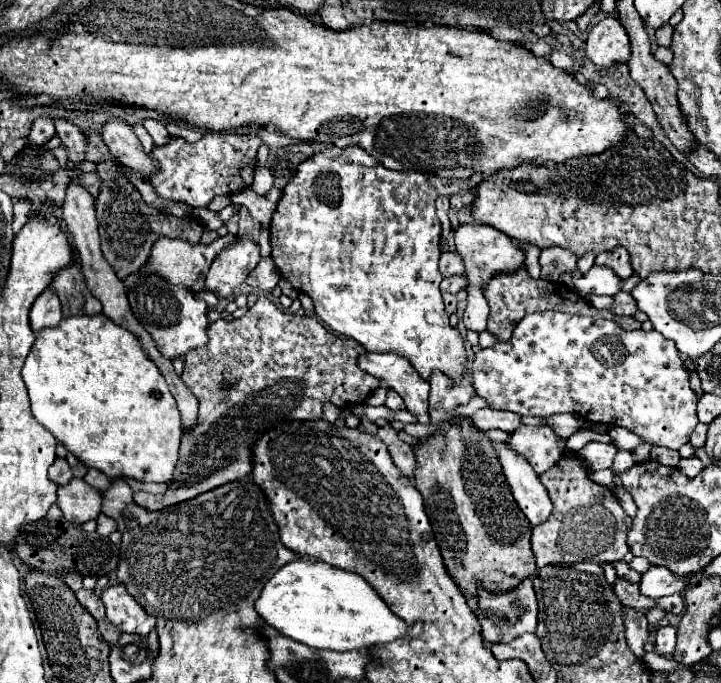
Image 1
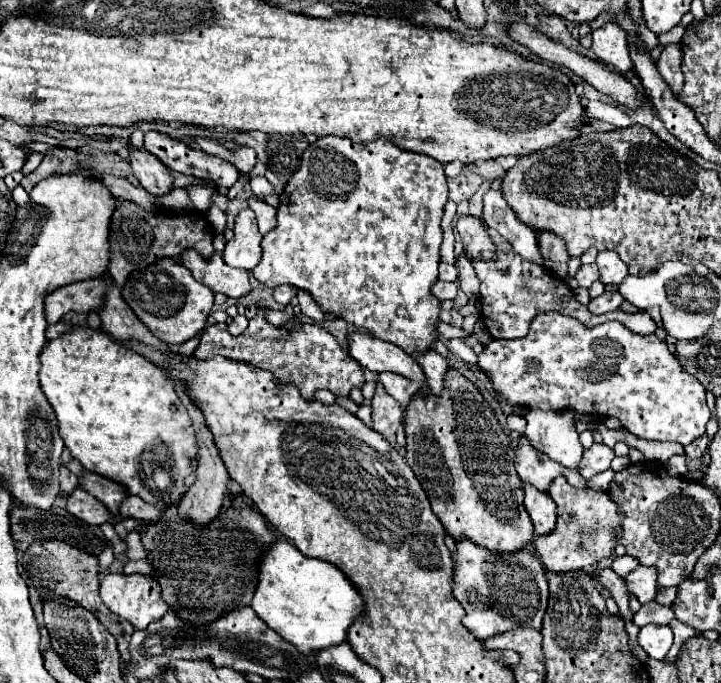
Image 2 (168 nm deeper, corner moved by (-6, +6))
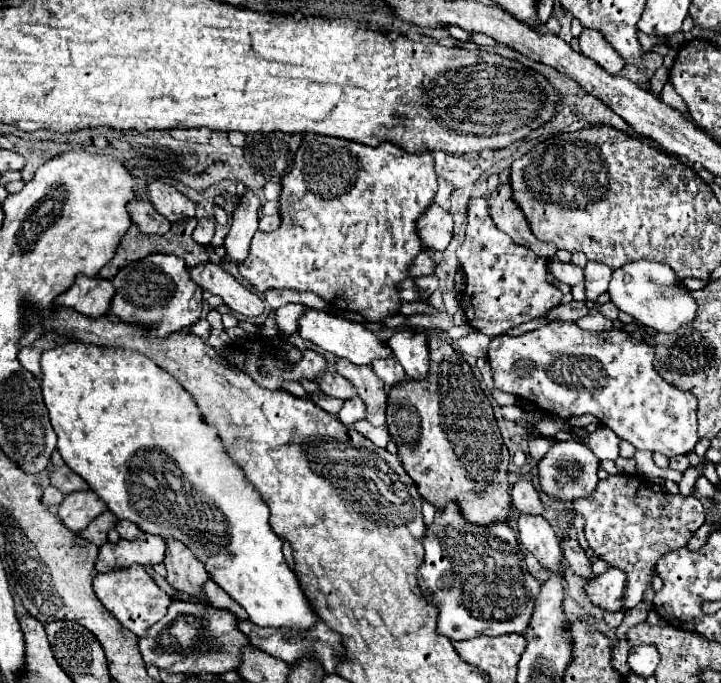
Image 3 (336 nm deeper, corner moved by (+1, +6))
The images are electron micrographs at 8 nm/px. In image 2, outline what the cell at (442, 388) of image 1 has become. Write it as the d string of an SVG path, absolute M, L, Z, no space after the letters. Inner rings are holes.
M428 351L424 355L414 355L414 359L420 363L426 379L428 379L428 385L430 385L430 391L434 395L442 393L442 387L444 387L444 377L446 377L446 371L448 371L448 361L436 353L436 351Z

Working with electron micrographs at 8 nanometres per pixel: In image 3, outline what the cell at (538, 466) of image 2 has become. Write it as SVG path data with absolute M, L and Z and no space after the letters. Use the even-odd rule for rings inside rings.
M521 477L513 485L513 489L511 489L511 503L513 503L513 507L519 513L531 513L531 515L541 515L543 513L543 503L539 499L537 487L527 477Z

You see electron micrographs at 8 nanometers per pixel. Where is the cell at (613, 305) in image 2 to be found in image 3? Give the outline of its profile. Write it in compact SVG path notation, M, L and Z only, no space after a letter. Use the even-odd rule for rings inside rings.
M571 301L567 305L557 305L555 309L551 309L551 313L547 313L545 319L549 321L571 321L575 323L577 319L585 317L589 313L585 301Z

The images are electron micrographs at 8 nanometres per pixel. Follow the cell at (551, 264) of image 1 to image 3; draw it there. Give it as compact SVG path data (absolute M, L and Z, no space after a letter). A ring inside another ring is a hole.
M499 185L489 197L489 215L495 223L497 229L501 229L503 233L507 233L517 245L523 245L527 249L531 249L533 253L537 253L539 257L553 257L557 253L557 247L551 243L541 243L529 229L527 219L523 217L523 211L519 209L519 205L513 199L513 191L511 185Z

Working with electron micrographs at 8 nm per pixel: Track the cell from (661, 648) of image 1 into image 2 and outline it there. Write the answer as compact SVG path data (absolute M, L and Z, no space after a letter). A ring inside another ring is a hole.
M646 625L638 635L638 643L646 649L646 653L652 659L664 659L672 647L672 639L674 635L668 625L662 625L662 627Z

